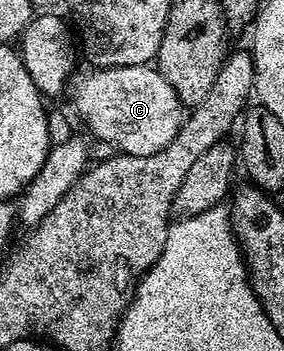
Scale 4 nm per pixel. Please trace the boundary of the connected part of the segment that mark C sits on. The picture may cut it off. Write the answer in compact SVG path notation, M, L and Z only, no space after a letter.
M154 65L86 69L80 69L74 75L69 95L80 120L96 134L99 142L109 142L116 151L129 156L153 156L153 152L161 152L161 148L165 148L178 136L185 121L185 107L173 84L169 84L169 80L165 80L165 76L161 76Z

